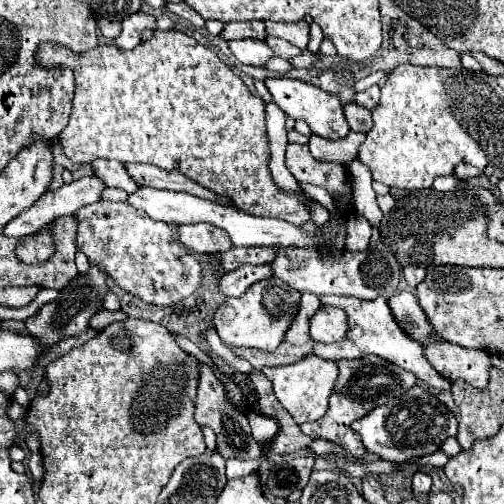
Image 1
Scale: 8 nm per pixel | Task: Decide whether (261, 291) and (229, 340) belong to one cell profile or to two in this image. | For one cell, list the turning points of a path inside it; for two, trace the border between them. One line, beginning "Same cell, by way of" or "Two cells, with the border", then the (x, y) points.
Same cell, by way of (257, 295), (229, 337)

